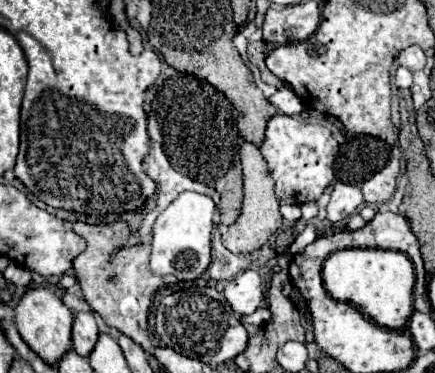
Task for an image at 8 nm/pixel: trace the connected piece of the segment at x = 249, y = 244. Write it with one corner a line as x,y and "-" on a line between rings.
242,143
240,159
242,159
242,169
244,169
244,205
234,225
226,227
226,231
222,233
222,243
232,253
252,253
260,249
270,239
270,235
278,231
278,227
282,225
282,213
280,213
278,197
274,193
274,179
268,173
268,165
260,149
252,143

